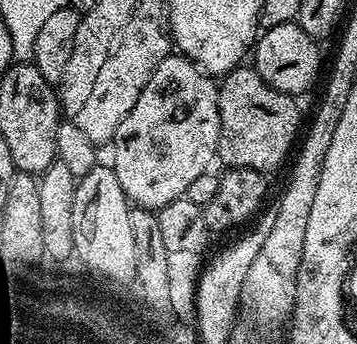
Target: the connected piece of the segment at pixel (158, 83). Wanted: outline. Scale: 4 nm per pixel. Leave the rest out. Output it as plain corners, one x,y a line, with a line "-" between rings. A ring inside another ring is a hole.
172,54
166,56
166,58
160,62
157,66
157,70
153,70
153,78
149,78
149,82
145,82
145,90
141,90
141,98
137,98
133,110
129,110
125,122
121,122
121,126
117,126
117,134
113,141
115,153
112,154
109,164
110,167
115,169
117,182
121,182
121,190
127,195
128,201
130,201
132,205
158,210
164,208
169,202
186,197
190,184
194,182
200,174
205,174
212,167
211,163
216,163
220,134
221,114
219,113
219,85
216,77
207,75
202,68
197,67
197,65
187,59
186,56
182,54

